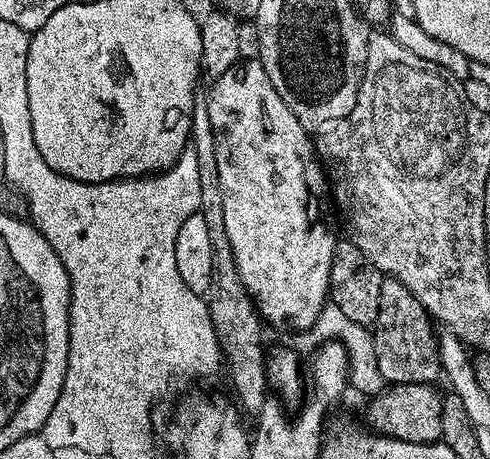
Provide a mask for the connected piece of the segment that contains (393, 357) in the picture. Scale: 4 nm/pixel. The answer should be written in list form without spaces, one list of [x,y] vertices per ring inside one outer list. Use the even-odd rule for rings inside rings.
[[[385,277],[379,291],[379,319],[375,319],[371,332],[375,343],[375,360],[379,363],[379,375],[383,375],[386,383],[389,385],[406,385],[407,383],[433,385],[436,377],[442,376],[438,334],[435,330],[433,331],[433,328],[435,328],[435,322],[423,307],[423,303],[403,283],[399,283],[394,277]]]

